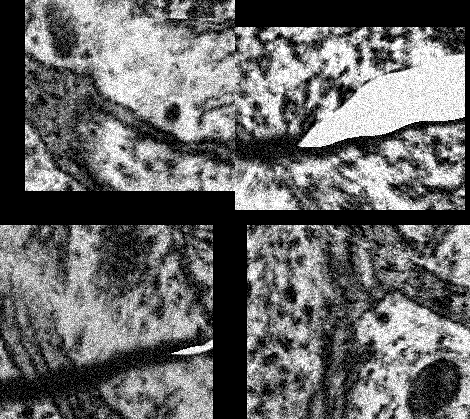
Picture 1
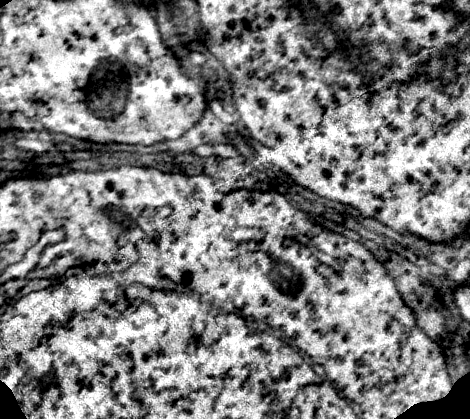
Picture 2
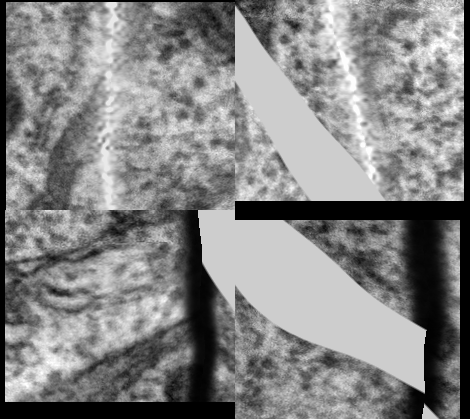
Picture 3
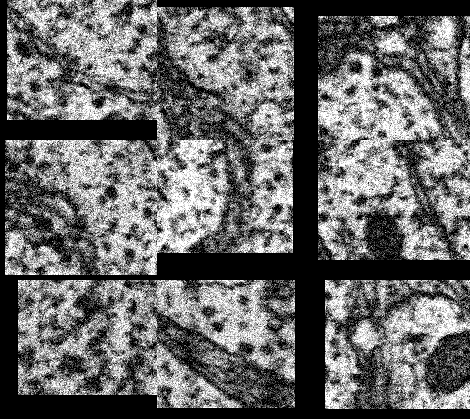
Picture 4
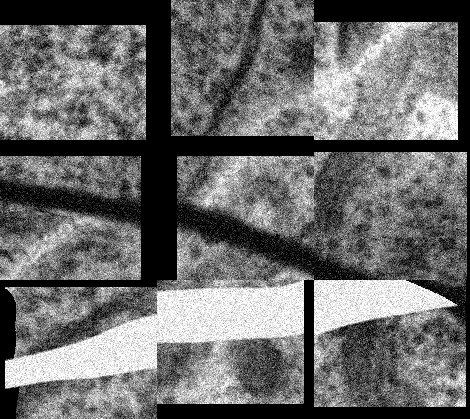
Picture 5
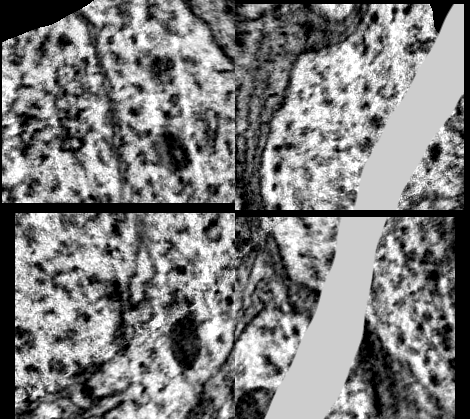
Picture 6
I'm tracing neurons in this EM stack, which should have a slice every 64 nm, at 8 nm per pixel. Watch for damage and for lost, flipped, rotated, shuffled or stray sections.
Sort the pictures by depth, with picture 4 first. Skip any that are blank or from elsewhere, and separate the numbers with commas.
4, 3, 2, 6, 5, 1

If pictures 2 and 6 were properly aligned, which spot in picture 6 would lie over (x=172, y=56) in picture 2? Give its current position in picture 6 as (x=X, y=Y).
(x=360, y=390)

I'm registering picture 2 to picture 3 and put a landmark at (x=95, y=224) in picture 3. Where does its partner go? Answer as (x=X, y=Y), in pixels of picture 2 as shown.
(x=98, y=287)

